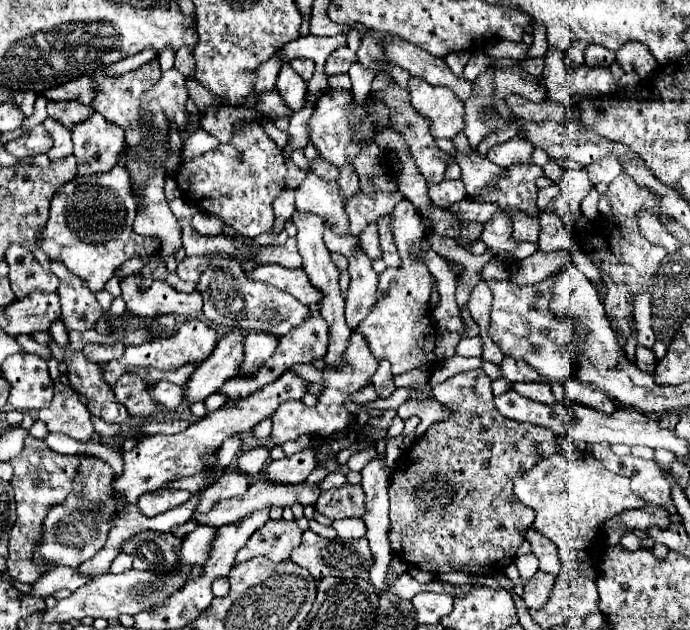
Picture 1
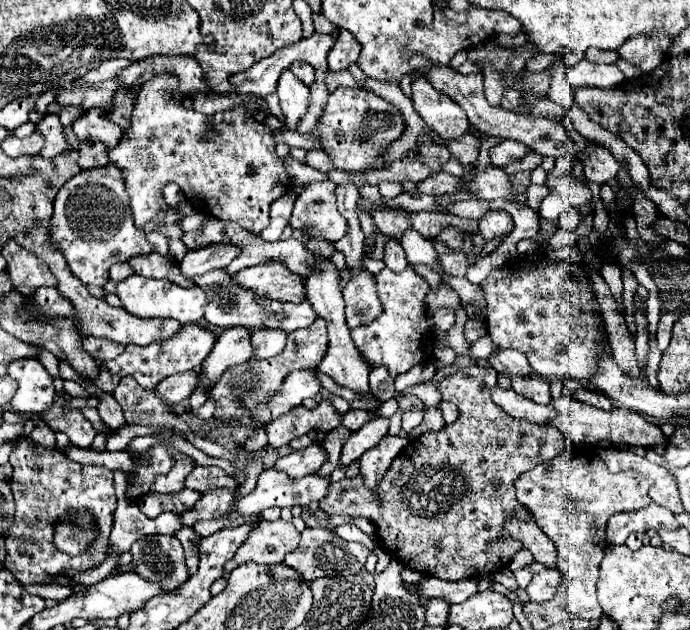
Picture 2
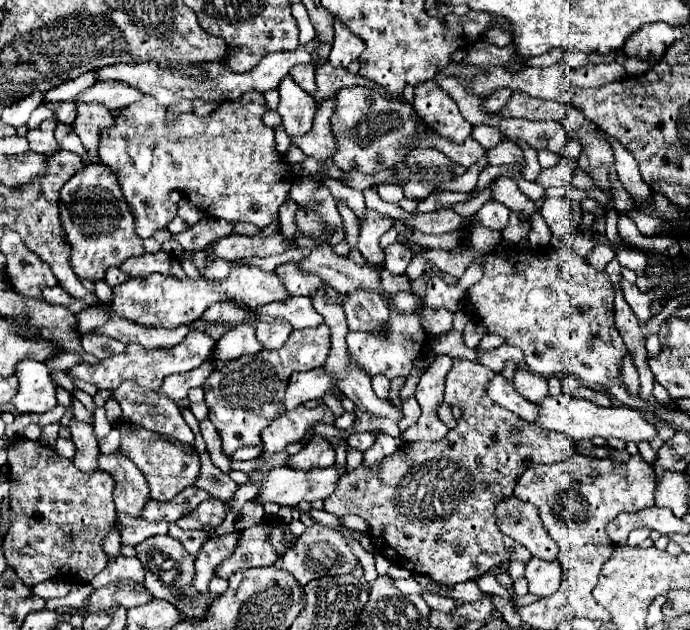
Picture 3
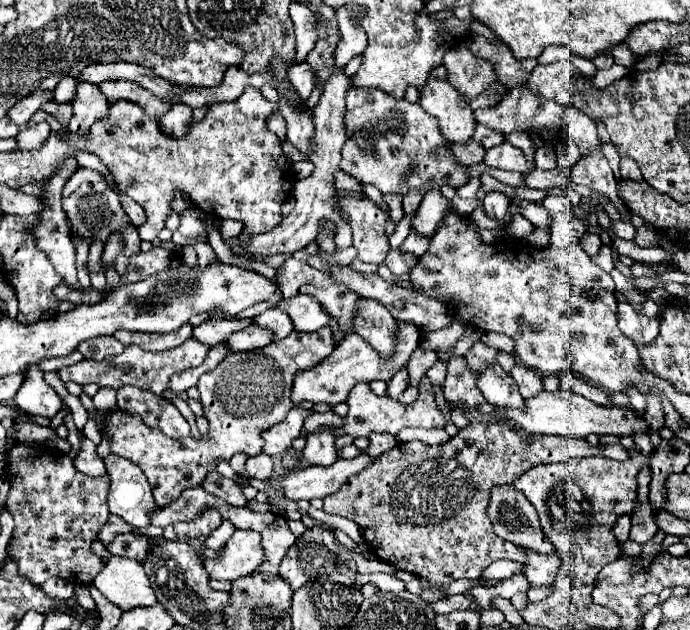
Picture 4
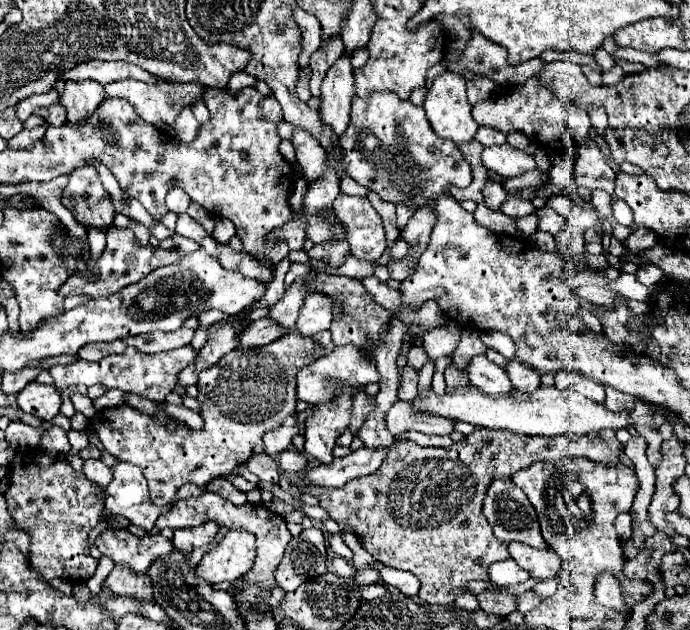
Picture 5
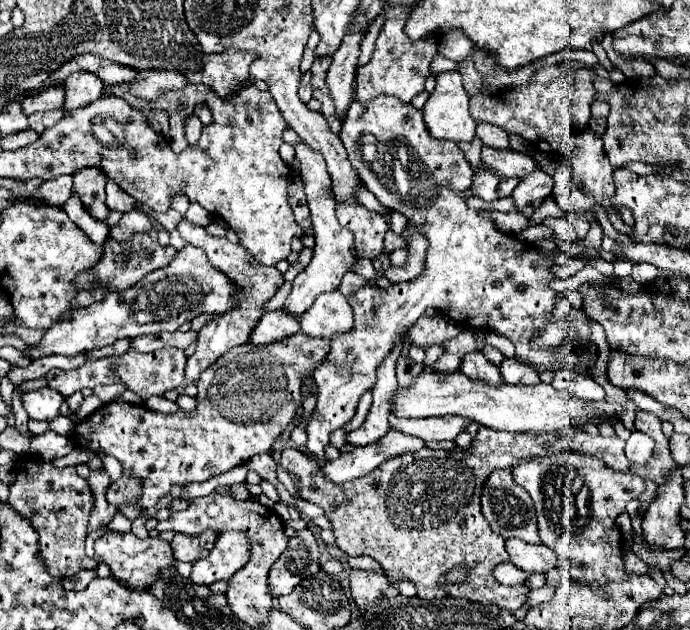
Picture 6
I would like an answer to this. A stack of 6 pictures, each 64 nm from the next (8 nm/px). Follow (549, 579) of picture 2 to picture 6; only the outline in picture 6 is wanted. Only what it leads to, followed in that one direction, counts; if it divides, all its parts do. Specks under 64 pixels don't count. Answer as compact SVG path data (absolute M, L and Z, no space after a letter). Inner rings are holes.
M510 538L506 540L506 552L510 554L512 564L530 572L530 574L546 574L548 570L558 566L556 552L552 552L544 544L526 544L522 540Z

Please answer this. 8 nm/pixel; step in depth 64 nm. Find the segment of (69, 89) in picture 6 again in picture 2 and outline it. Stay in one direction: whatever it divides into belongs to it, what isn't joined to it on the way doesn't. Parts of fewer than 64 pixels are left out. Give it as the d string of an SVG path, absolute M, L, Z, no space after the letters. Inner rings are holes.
M90 108L82 118L78 118L74 124L74 134L78 138L78 154L80 154L80 168L104 168L110 164L108 150L120 144L122 130L118 124L112 124L106 120L104 110Z

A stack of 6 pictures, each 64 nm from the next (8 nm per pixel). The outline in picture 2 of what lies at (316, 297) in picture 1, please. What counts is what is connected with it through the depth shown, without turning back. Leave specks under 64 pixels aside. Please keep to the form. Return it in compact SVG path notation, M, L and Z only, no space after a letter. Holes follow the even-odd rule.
M258 264L252 268L244 268L234 274L236 284L244 284L268 298L300 302L306 300L306 284L304 278L290 272L284 264Z

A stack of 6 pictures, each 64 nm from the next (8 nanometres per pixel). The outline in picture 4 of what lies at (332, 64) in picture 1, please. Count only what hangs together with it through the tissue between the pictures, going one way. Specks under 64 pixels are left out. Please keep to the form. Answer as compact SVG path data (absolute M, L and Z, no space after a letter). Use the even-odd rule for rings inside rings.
M338 8L336 18L338 18L338 30L340 30L340 42L334 52L334 62L338 68L344 68L354 56L360 56L366 48L366 36L352 24L352 12L356 8Z

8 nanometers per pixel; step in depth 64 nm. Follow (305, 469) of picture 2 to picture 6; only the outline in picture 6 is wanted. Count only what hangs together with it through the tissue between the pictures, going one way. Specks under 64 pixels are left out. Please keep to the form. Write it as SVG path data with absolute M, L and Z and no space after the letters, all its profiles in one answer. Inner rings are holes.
M378 96L376 100L366 102L366 104L354 100L348 110L348 116L342 124L340 138L342 138L342 144L344 144L356 172L358 172L360 182L384 206L388 206L390 210L400 210L404 216L408 216L410 224L418 226L426 234L430 246L426 252L424 272L416 280L394 284L390 288L384 288L384 292L374 290L368 284L368 280L364 280L362 276L358 276L354 272L344 274L338 292L342 292L352 306L354 326L352 326L352 330L348 330L344 334L332 336L332 350L330 350L328 360L346 362L346 364L350 364L350 368L348 370L328 368L328 364L322 364L316 370L316 384L320 384L320 396L318 396L316 408L310 414L308 424L306 424L308 454L324 458L324 448L330 446L330 434L338 428L344 428L344 424L352 420L352 416L356 414L356 406L358 406L360 396L376 384L376 364L380 364L380 360L384 360L384 356L392 350L396 336L400 332L406 332L426 312L426 308L436 308L438 312L442 312L446 318L450 318L458 326L470 326L470 328L478 328L478 330L494 330L494 332L508 336L512 340L512 344L516 346L516 358L520 362L530 364L530 366L546 368L552 372L556 372L568 364L578 366L588 372L594 368L594 364L582 364L584 360L578 358L578 352L574 352L572 356L570 354L564 356L558 348L532 348L532 340L546 328L548 322L552 322L552 310L554 310L556 302L562 298L562 292L556 292L550 288L550 282L556 280L556 276L552 274L554 262L548 256L540 254L534 246L528 246L526 242L520 242L518 238L514 238L510 234L502 234L490 220L480 216L480 210L470 210L466 206L466 200L460 198L456 192L470 188L474 172L456 142L438 140L438 138L430 136L426 122L424 122L424 116L422 116L422 110L416 110L412 104L404 104L396 96ZM376 148L380 148L378 170L372 164L372 156L366 154Z

